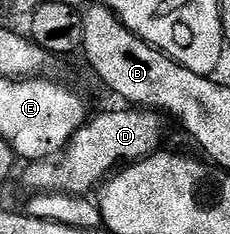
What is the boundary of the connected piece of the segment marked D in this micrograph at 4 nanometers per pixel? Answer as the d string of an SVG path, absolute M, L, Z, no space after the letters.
M148 109L125 110L129 111L105 111L94 119L93 116L86 118L60 155L30 162L25 171L25 183L30 192L64 191L66 195L88 196L92 187L93 190L100 188L103 180L122 165L138 163L162 150L166 116Z

